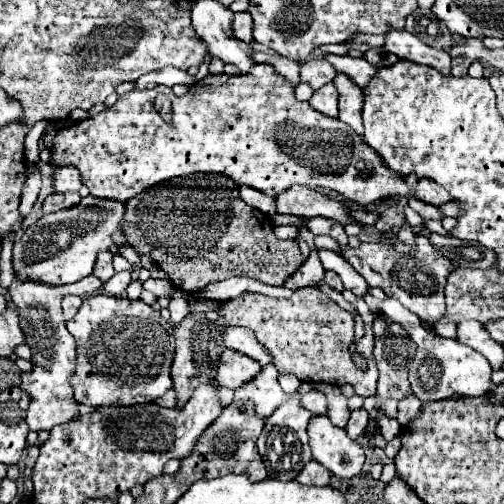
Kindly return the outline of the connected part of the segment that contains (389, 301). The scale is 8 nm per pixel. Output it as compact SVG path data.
M319 250L319 258L325 270L333 270L339 274L339 278L343 280L343 286L347 290L351 290L355 296L363 298L369 306L369 310L375 312L383 312L387 318L397 320L407 334L411 336L411 340L417 344L417 354L413 358L413 364L409 368L409 382L411 382L411 390L419 400L441 400L441 398L449 398L451 394L463 394L463 396L483 396L485 392L489 392L489 388L493 386L491 382L491 364L489 360L479 354L477 350L459 344L457 340L449 340L443 336L437 336L429 330L425 330L419 324L419 318L409 312L403 304L399 304L393 298L385 298L385 300L377 300L375 296L369 294L369 284L349 266L349 262L345 262L345 258L341 254L335 254L331 250Z

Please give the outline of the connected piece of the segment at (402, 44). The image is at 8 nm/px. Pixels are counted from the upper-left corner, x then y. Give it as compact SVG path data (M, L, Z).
M391 30L385 34L385 52L393 52L401 60L427 64L437 70L441 70L443 76L451 76L451 56L445 50L437 50L431 46L425 46L415 34L409 34L407 30Z

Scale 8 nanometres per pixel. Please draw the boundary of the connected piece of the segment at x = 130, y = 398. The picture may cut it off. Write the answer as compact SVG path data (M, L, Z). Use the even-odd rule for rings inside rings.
M93 294L67 322L77 342L77 366L73 372L75 400L87 406L135 406L155 402L171 386L171 362L175 350L173 328L161 312L141 300Z

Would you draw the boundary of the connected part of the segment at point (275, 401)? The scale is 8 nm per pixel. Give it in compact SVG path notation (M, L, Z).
M265 366L261 368L261 372L247 382L245 386L237 388L237 390L229 390L229 388L219 388L219 400L221 406L229 406L229 402L233 402L233 398L247 398L255 404L255 414L257 418L269 418L277 406L281 406L287 398L287 394L283 392L283 388L277 382L277 368L275 366Z

